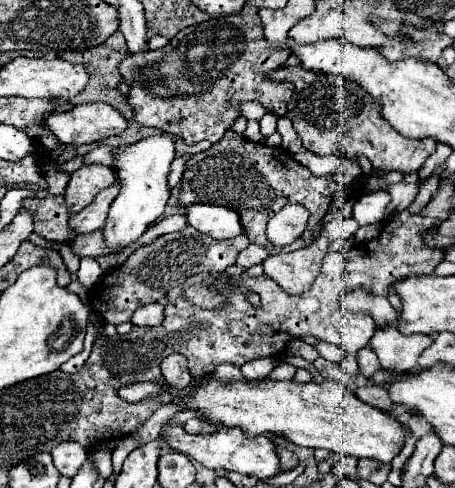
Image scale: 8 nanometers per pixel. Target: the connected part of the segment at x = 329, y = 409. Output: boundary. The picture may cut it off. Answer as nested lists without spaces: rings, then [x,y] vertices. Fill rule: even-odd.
[[[211,378],[193,392],[193,400],[187,404],[191,410],[201,410],[207,420],[219,426],[239,426],[247,434],[283,434],[297,446],[325,448],[339,452],[341,456],[375,458],[379,462],[393,462],[393,458],[405,446],[405,438],[411,430],[399,424],[387,412],[361,402],[355,394],[341,388],[337,382],[235,382],[221,384]]]

